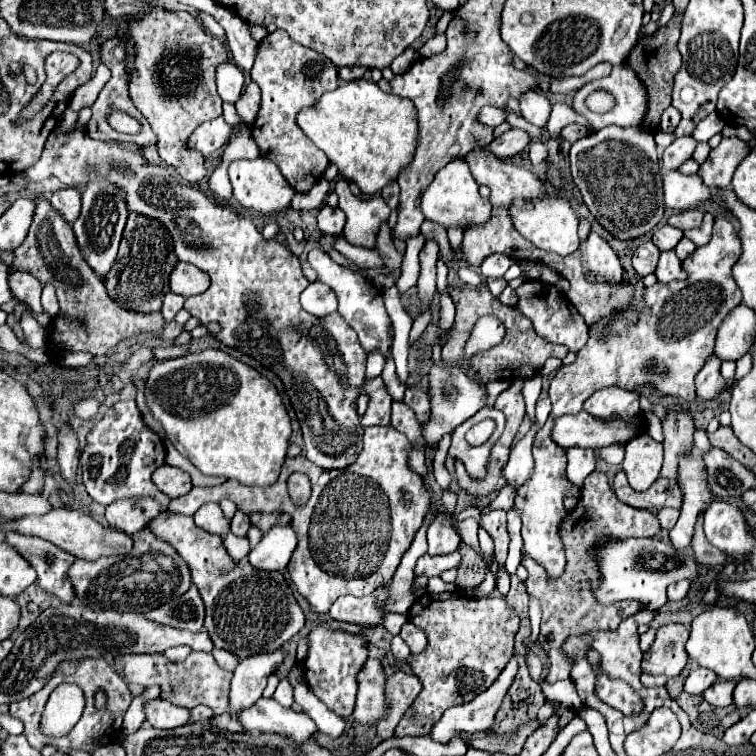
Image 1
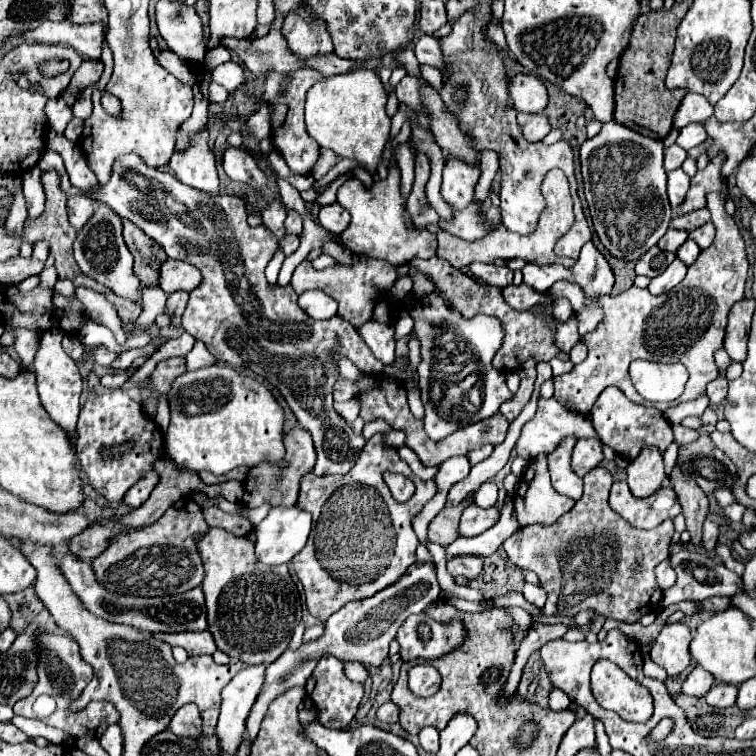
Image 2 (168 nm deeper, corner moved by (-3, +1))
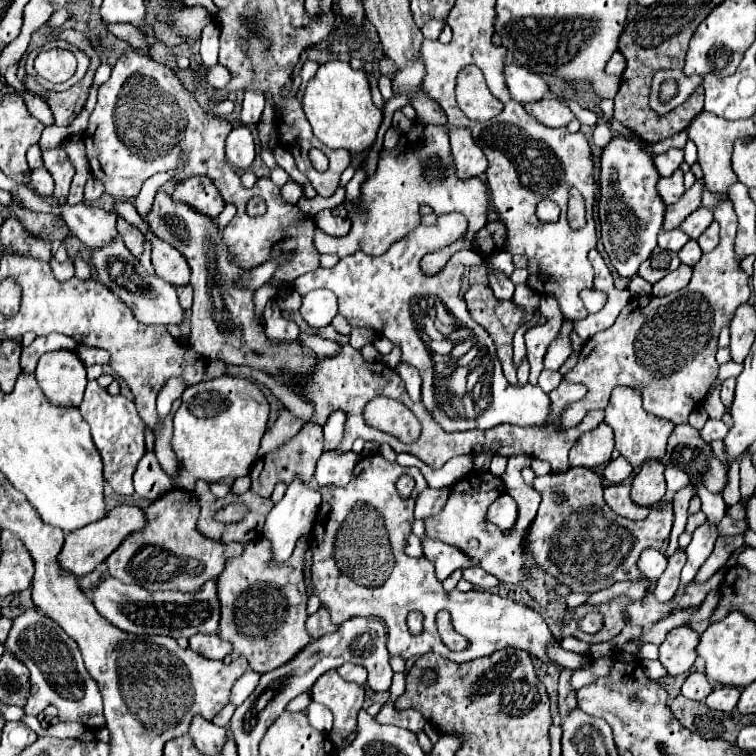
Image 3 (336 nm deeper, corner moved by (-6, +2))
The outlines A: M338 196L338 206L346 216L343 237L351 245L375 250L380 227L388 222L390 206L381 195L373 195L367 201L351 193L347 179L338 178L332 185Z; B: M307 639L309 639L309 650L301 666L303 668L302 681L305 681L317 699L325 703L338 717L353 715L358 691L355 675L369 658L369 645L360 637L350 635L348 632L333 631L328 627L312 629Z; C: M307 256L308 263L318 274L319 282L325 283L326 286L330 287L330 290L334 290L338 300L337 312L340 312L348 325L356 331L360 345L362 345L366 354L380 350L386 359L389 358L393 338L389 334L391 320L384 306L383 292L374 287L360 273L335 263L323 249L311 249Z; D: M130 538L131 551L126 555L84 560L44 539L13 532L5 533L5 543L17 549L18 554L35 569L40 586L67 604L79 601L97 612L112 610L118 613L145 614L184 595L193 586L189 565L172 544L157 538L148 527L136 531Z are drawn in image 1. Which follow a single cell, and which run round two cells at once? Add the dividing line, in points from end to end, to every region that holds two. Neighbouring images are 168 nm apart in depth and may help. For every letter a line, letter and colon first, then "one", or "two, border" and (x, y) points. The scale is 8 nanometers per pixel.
A: one
B: one
C: one
D: two, border (76, 558), (69, 566), (67, 575), (77, 600)

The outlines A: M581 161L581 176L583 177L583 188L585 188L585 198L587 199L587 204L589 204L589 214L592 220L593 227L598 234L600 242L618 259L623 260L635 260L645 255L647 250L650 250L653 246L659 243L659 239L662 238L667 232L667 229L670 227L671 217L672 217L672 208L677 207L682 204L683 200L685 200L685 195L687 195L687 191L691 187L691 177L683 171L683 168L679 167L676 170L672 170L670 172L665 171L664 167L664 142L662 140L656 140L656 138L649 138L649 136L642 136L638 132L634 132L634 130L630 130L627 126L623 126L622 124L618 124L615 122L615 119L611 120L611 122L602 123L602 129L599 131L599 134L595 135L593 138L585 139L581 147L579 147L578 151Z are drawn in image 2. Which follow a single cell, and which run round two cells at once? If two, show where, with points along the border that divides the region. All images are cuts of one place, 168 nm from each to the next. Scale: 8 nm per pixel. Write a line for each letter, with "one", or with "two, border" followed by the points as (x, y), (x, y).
A: two, border (668, 173), (666, 175), (666, 194), (668, 202), (672, 206)

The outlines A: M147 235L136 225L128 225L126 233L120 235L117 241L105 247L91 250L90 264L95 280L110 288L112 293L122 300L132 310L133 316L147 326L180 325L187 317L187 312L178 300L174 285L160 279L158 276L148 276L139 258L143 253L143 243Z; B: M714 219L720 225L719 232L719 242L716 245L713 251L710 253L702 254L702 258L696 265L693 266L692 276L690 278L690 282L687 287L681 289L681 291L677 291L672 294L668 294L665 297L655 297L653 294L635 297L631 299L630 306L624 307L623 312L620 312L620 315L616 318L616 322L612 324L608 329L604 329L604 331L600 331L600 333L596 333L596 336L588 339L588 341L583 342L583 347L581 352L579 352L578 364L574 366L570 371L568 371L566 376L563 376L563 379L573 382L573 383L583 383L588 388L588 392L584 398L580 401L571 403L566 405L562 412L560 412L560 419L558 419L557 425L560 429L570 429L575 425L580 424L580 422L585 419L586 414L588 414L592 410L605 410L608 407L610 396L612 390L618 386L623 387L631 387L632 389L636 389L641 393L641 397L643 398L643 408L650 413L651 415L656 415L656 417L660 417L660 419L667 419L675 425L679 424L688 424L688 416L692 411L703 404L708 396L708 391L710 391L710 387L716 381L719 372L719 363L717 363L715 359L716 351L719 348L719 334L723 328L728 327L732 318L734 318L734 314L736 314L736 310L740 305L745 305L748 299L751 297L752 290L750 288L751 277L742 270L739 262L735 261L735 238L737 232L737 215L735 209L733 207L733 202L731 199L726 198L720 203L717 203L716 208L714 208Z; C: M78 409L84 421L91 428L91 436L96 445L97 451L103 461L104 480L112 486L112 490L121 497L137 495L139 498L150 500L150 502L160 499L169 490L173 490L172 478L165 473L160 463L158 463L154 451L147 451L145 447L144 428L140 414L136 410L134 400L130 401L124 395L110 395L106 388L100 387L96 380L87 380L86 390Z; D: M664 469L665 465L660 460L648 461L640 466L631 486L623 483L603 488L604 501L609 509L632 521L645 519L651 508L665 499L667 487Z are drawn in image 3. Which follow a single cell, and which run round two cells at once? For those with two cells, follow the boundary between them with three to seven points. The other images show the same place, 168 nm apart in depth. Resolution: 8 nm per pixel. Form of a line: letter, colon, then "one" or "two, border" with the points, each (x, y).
A: two, border (120, 237), (123, 244), (138, 258)
B: one
C: two, border (146, 450), (139, 459), (132, 475), (135, 494)
D: two, border (631, 486), (630, 498), (636, 504), (651, 507)

